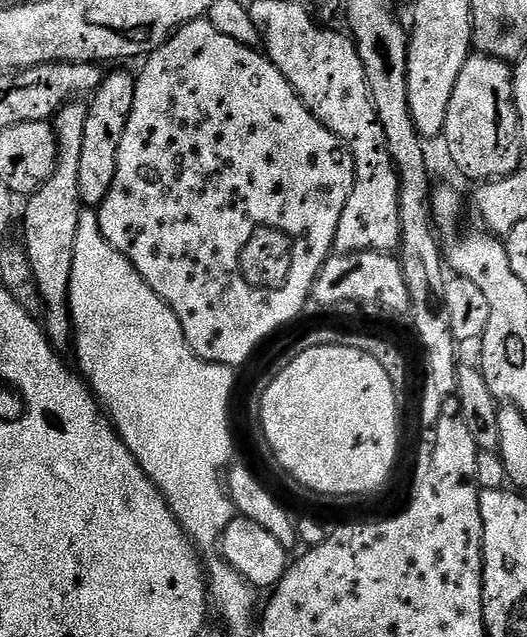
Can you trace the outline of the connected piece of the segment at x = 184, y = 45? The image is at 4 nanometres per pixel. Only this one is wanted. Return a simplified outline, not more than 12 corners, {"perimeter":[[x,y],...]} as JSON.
{"perimeter":[[206,17],[97,208],[198,358],[312,297],[347,145]]}

